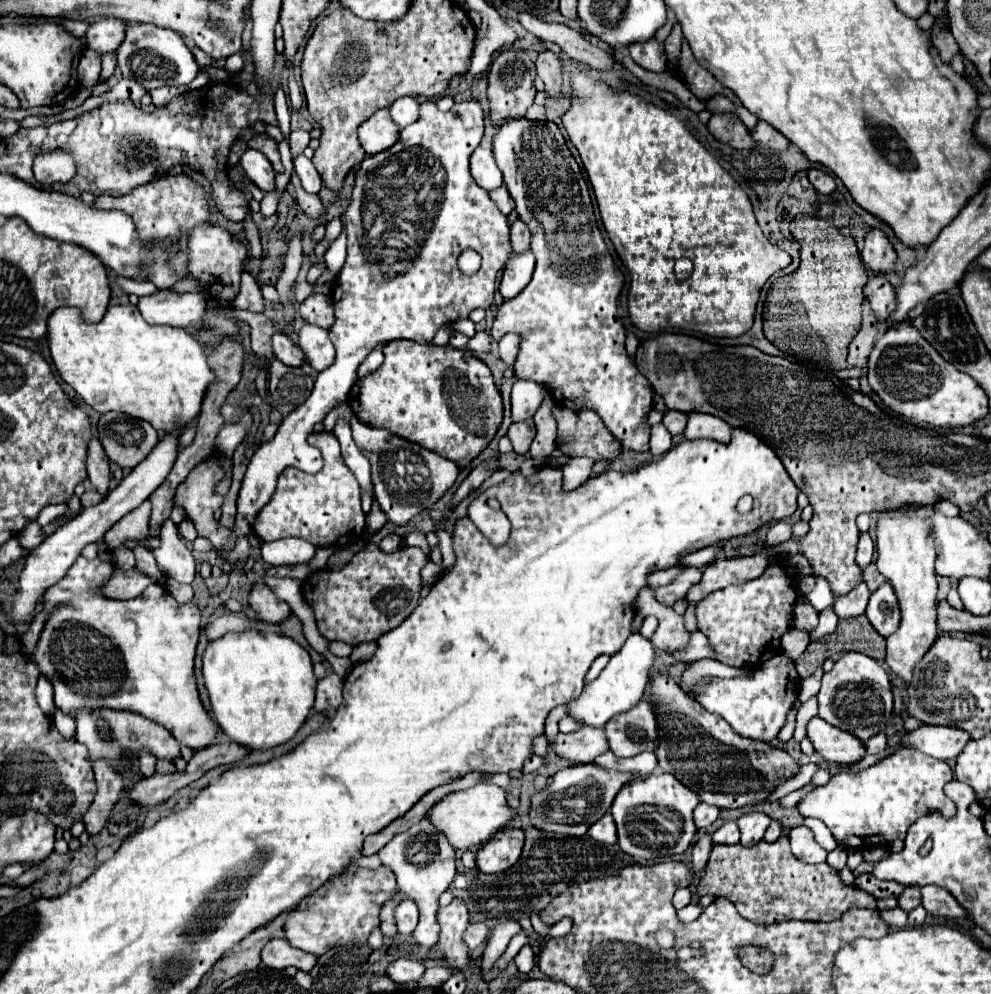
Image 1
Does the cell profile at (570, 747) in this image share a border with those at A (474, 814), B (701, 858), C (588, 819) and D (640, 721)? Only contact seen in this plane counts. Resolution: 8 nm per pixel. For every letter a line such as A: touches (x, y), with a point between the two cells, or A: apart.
A: apart
B: apart
C: touches (585, 762)
D: touches (605, 738)

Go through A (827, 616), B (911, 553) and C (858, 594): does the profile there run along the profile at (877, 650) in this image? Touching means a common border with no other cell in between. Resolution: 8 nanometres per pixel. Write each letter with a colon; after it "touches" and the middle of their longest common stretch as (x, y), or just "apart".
A: touches (833, 631)
B: touches (885, 648)
C: touches (851, 617)

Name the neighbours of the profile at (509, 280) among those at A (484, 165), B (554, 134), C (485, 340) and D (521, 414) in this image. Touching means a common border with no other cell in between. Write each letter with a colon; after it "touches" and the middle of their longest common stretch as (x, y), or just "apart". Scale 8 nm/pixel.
A: apart
B: touches (531, 277)
C: apart
D: apart

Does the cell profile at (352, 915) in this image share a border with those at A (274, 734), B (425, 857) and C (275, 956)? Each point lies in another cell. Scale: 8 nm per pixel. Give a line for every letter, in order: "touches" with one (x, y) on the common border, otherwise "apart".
A: apart
B: touches (394, 875)
C: touches (288, 944)

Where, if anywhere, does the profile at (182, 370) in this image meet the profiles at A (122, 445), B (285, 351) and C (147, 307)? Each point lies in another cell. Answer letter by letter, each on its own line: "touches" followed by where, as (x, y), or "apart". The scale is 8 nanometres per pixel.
A: touches (132, 416)
B: apart
C: touches (158, 324)

